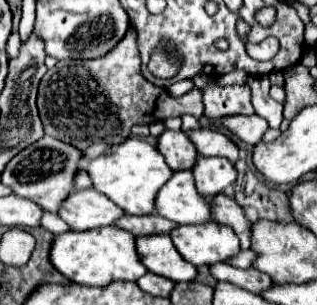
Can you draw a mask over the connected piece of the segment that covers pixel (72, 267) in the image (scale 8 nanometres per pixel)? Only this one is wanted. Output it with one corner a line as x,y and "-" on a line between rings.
101,227
81,233
75,231
59,233
51,243
49,261
69,281
93,287
103,287
115,279
137,281
141,275
147,273
145,265
139,261
139,255
135,251
135,237
129,235
129,231
117,227

